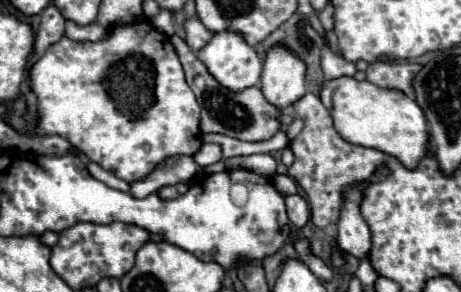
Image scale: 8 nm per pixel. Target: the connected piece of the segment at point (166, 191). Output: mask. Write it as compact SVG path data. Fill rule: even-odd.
M177 183L177 185L165 185L163 189L159 189L159 197L161 199L177 199L181 197L189 187L185 183Z

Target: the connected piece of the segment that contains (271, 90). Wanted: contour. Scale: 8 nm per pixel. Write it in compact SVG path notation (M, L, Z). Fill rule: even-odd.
M273 45L263 61L261 91L277 109L291 107L307 93L305 87L307 65L287 47Z

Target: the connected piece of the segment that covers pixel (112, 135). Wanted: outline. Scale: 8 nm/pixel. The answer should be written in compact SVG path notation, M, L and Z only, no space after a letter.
M139 19L133 25L115 25L109 29L109 39L103 41L71 41L69 37L61 37L61 41L57 41L55 45L51 45L47 49L47 53L33 65L31 69L31 89L35 91L37 99L39 99L39 123L35 127L37 135L61 135L63 139L67 139L75 149L79 149L81 153L85 153L89 157L89 161L101 165L105 171L113 171L117 177L133 183L133 181L141 181L145 179L159 163L163 163L167 157L175 157L175 155L195 155L199 151L199 147L203 145L203 135L199 129L199 103L195 101L195 93L191 91L191 87L187 85L185 77L183 77L183 67L179 63L179 57L169 41L167 35L163 35L161 31L157 31L149 21Z

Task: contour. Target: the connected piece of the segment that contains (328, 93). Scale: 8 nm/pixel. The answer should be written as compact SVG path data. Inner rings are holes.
M337 77L323 85L319 97L329 109L337 133L345 141L387 153L407 169L415 169L427 155L427 119L421 107L403 91L381 89L369 81L355 81L353 77Z

